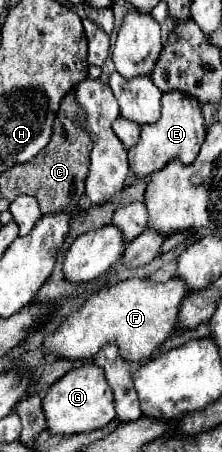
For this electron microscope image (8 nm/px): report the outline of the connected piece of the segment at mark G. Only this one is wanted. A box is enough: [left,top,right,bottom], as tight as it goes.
[42,364,114,436]

